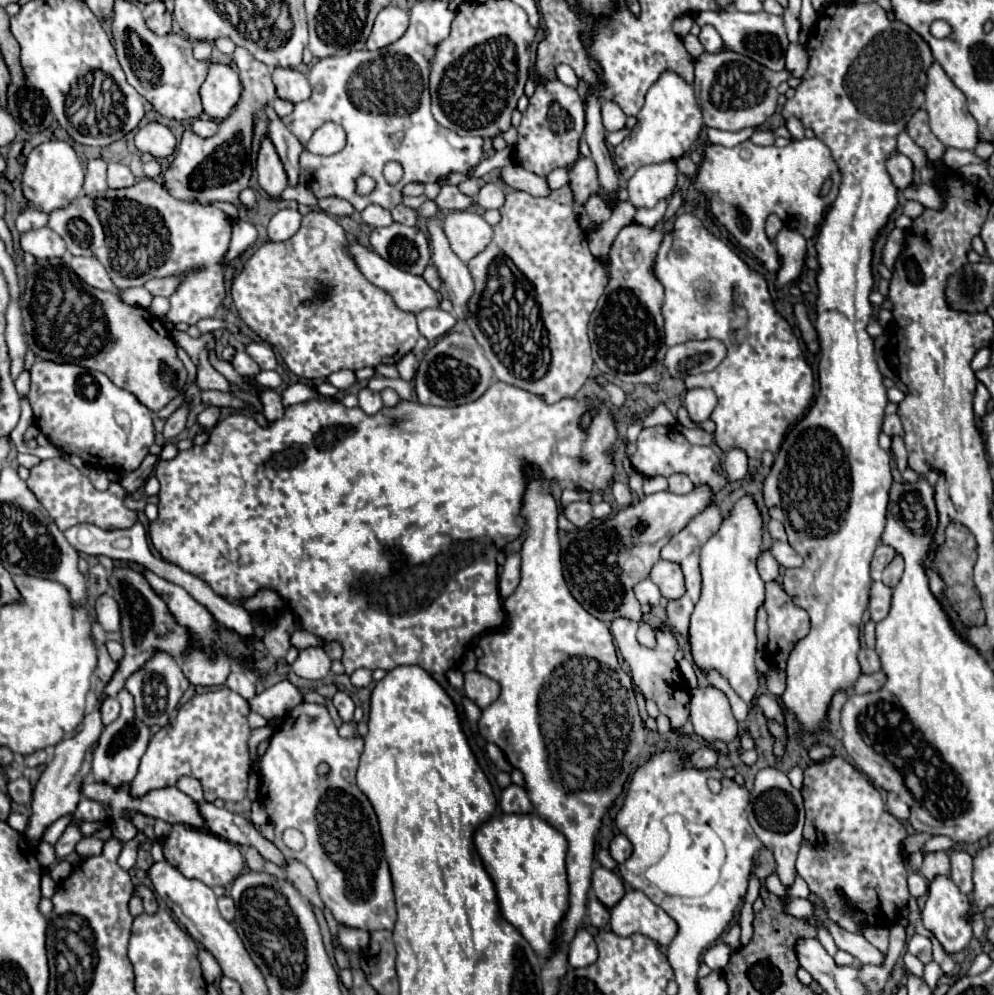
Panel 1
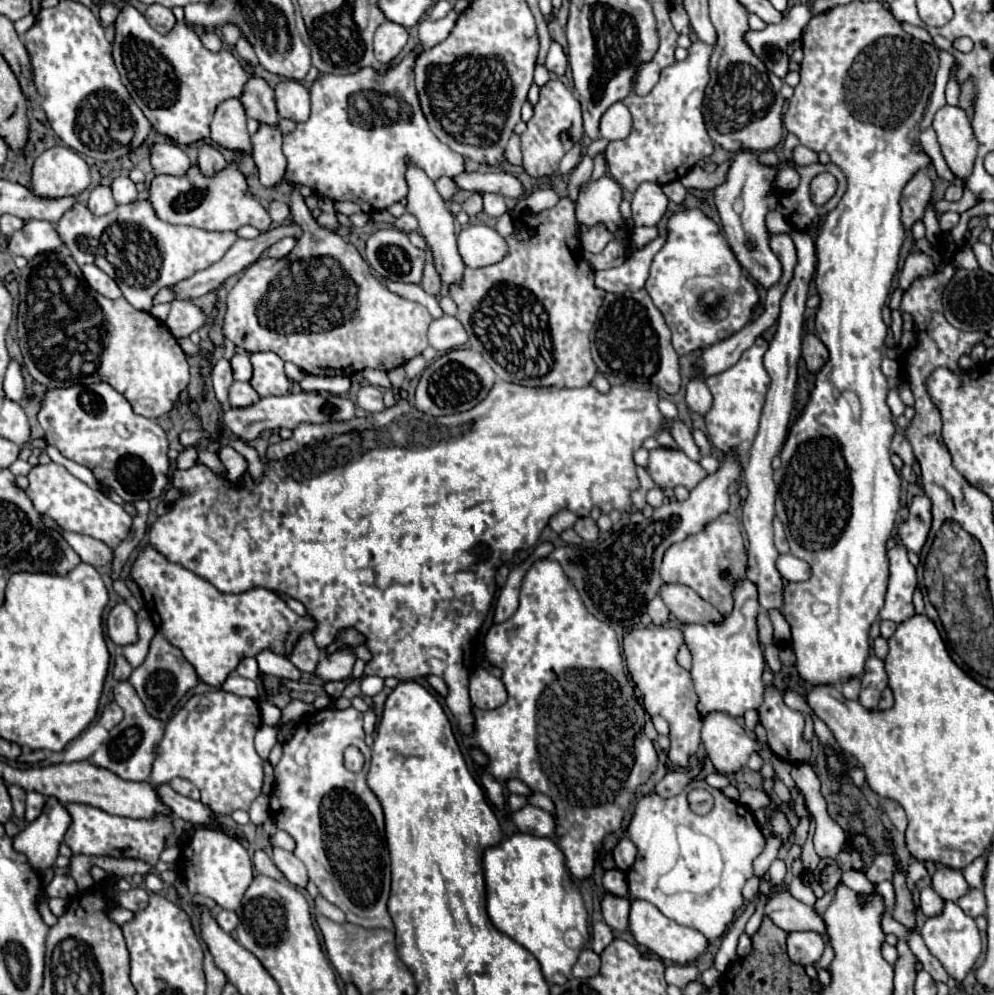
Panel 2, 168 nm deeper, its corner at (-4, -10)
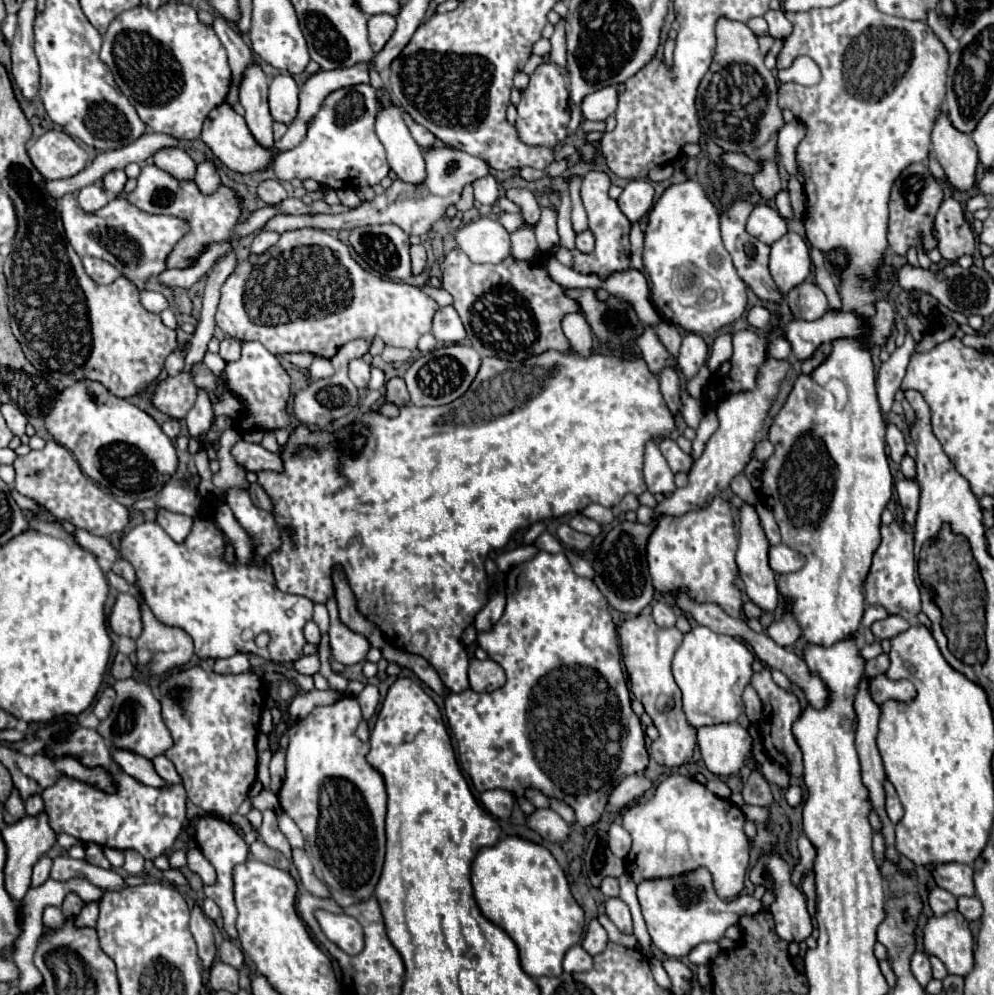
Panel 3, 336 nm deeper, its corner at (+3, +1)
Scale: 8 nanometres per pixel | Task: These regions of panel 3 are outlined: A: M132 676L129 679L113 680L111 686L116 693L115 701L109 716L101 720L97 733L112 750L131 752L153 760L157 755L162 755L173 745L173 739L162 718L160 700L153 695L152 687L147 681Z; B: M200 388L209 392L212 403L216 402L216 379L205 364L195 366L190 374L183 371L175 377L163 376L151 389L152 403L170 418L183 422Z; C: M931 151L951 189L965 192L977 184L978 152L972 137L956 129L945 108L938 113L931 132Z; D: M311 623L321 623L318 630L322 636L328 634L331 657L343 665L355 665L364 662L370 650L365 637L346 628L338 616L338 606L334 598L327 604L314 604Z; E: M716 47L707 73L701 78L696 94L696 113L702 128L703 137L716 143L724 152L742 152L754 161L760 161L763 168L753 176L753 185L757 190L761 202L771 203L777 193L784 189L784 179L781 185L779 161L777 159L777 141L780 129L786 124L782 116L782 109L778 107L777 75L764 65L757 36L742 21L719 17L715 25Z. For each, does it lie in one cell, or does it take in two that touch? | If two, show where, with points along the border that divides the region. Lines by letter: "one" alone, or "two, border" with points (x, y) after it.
A: one
B: one
C: one
D: two, border (326, 604), (329, 618), (328, 633)
E: one

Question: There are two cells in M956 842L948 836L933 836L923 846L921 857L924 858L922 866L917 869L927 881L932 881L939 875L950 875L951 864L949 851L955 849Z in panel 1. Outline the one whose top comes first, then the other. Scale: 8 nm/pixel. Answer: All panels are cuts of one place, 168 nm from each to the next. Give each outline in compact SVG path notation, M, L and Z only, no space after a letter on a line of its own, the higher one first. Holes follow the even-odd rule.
M933 836L933 838L930 838L923 846L921 854L937 851L949 852L951 849L955 849L955 846L956 842L948 836Z
M928 852L921 854L921 857L924 858L924 862L922 862L922 866L917 866L917 869L927 881L932 881L939 875L950 875L949 852Z

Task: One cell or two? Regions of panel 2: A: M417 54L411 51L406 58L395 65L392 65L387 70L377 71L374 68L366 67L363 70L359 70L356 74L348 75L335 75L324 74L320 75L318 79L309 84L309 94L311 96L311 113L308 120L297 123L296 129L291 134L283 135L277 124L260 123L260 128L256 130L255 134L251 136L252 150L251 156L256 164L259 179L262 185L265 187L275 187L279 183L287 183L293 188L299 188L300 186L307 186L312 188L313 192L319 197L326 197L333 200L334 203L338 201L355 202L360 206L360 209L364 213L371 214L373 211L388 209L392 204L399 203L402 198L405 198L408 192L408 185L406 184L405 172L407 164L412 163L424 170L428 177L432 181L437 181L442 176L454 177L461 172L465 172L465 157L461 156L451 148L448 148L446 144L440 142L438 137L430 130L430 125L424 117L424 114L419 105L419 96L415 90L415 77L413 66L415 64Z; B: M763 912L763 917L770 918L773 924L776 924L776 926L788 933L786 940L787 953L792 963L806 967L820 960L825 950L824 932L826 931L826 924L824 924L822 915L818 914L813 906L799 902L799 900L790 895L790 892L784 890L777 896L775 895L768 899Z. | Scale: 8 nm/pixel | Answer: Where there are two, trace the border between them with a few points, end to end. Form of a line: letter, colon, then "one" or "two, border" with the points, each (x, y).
A: two, border (283, 135), (281, 152), (286, 160), (282, 177), (283, 182)
B: two, border (788, 933), (794, 930), (813, 930), (823, 937)

